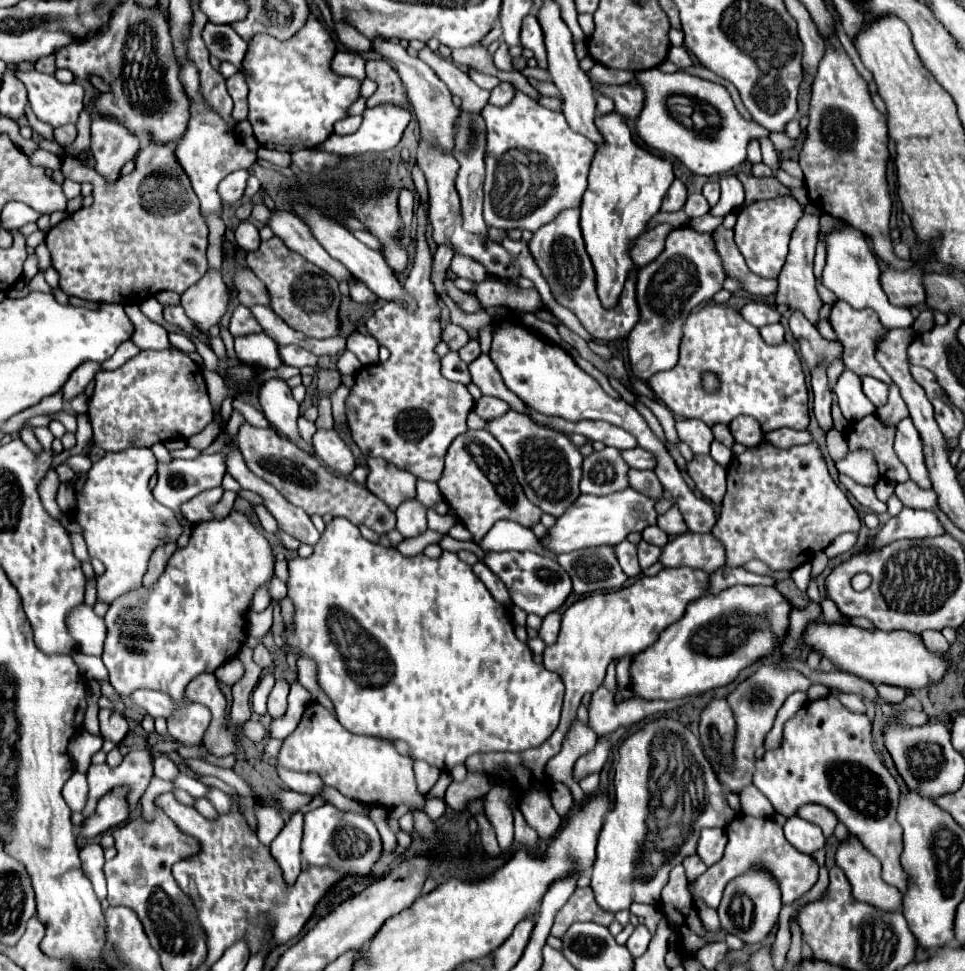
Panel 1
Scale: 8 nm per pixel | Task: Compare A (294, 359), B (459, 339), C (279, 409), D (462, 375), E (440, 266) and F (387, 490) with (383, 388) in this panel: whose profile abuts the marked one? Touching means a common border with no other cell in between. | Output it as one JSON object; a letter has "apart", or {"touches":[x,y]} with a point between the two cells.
{"A":"apart","B":{"touches":[440,332]},"C":"apart","D":{"touches":[449,379]},"E":{"touches":[430,278]},"F":{"touches":[393,464]}}

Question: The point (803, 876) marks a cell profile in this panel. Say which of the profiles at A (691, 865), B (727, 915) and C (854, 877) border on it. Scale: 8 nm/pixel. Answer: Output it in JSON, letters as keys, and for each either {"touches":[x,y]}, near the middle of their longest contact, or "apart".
{"A":{"touches":[699,877]},"B":{"touches":[748,871]},"C":"apart"}

